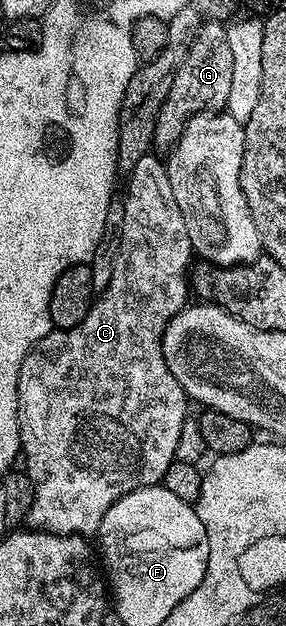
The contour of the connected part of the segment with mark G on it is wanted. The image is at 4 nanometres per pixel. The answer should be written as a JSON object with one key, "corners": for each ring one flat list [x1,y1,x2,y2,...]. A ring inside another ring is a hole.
{"corners":[[224,23,205,24,193,37,193,45,189,47,187,58,177,68,175,82,171,82,171,94,167,94,167,102,163,102,163,110,159,110,159,118,155,122,153,148,168,150,176,144,183,134,187,122,201,112,214,113,225,108,227,94,231,94,231,45,227,42,228,27]]}

